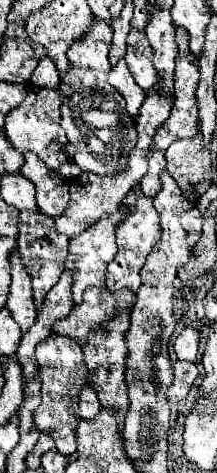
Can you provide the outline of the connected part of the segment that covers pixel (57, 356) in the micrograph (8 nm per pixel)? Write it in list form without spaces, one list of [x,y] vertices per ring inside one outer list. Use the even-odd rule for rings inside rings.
[[[51,335],[43,343],[37,345],[35,357],[39,363],[41,377],[41,405],[35,409],[33,421],[39,433],[51,435],[57,451],[63,455],[75,453],[75,429],[79,425],[79,391],[87,383],[87,365],[83,361],[83,351],[71,339],[63,335]]]

